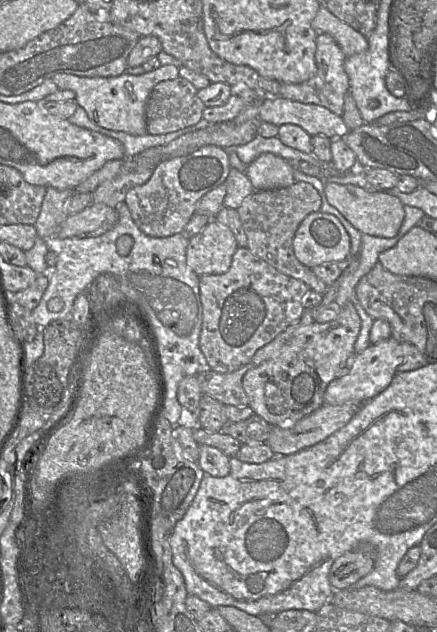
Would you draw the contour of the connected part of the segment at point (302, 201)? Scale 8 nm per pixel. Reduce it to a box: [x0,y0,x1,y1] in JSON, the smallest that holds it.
[236,181,327,294]

